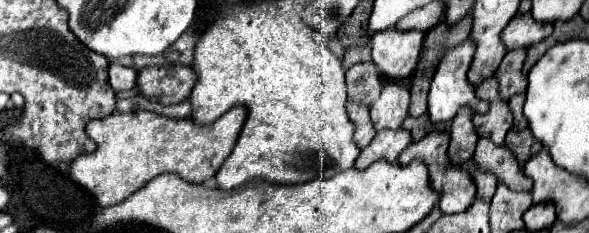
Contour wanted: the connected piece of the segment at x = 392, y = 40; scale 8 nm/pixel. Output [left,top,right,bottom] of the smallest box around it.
[372,30,422,80]

